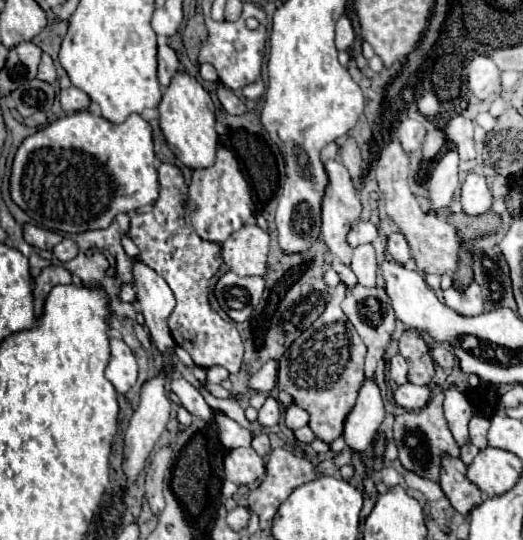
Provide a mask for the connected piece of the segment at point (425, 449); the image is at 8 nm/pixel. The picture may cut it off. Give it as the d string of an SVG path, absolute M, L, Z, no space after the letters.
M437 390L425 408L421 408L419 412L403 412L393 422L393 438L399 452L399 462L403 464L405 470L415 472L433 482L439 482L443 454L459 458L459 446L455 444L447 428L447 420L443 416L443 398L445 392Z

